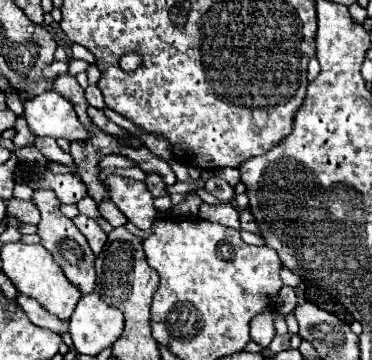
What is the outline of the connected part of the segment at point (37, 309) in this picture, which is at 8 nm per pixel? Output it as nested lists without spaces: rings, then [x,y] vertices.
[[[18,294],[16,296],[16,302],[20,304],[20,308],[26,312],[26,316],[36,324],[36,326],[42,326],[42,328],[48,328],[48,330],[54,330],[54,332],[68,332],[68,322],[62,322],[58,320],[56,316],[52,316],[50,312],[46,312],[34,298],[28,298],[26,294]]]

